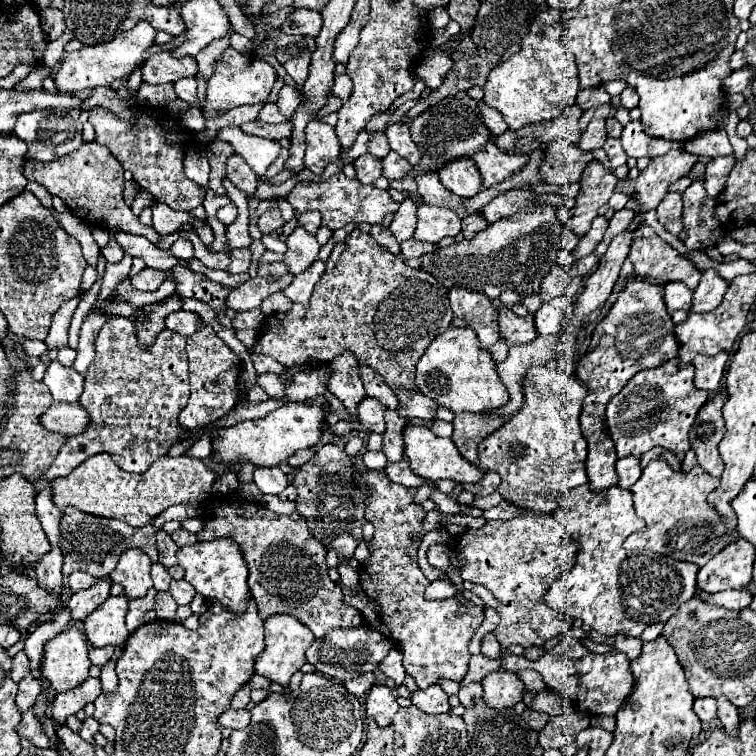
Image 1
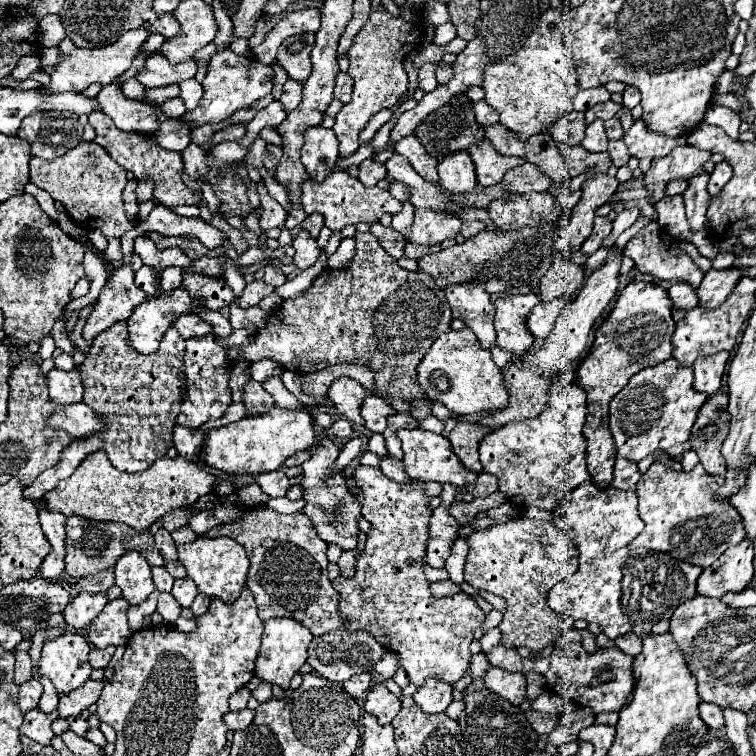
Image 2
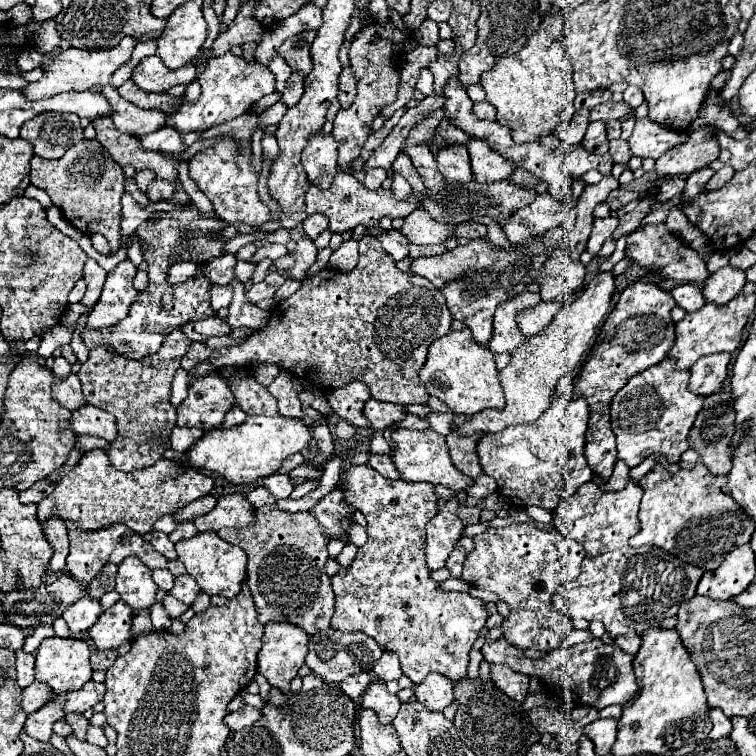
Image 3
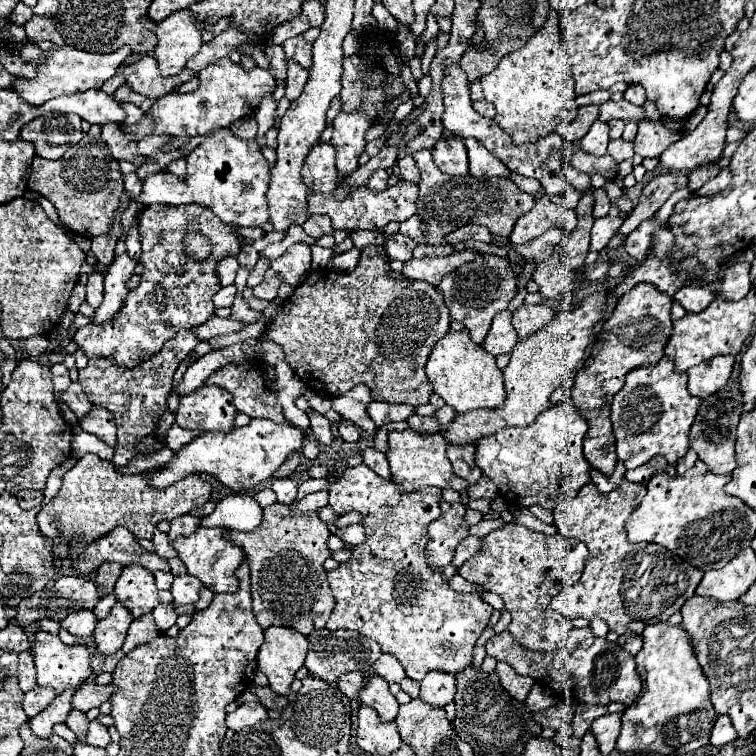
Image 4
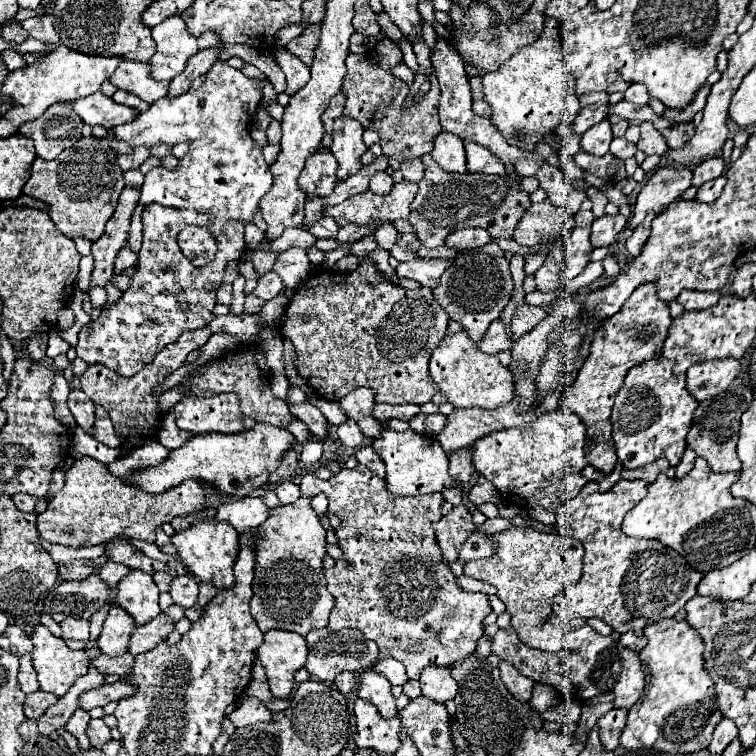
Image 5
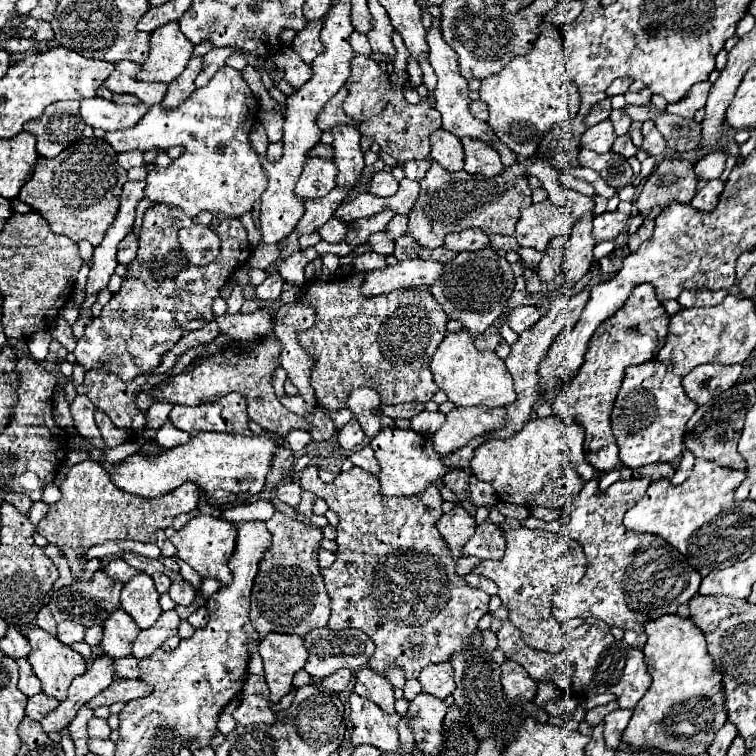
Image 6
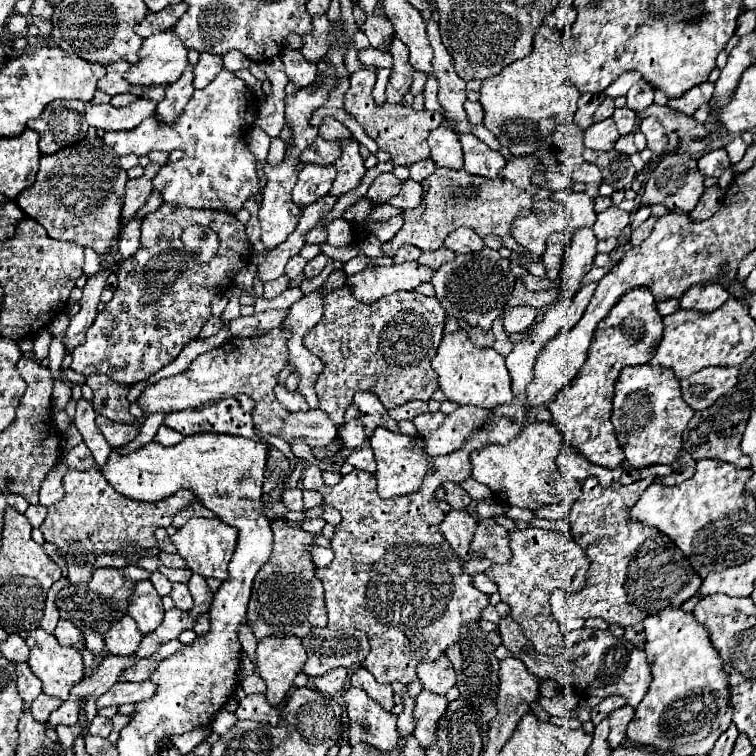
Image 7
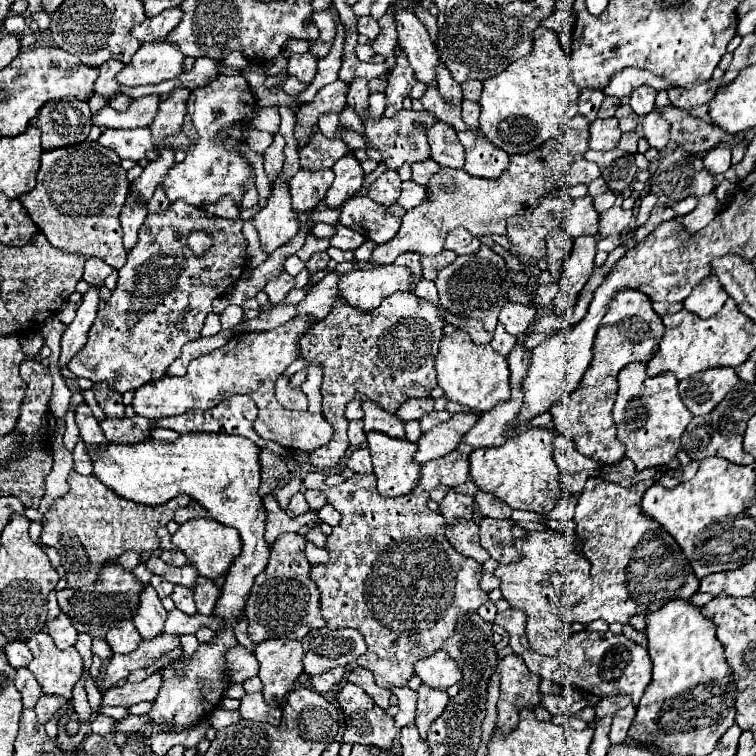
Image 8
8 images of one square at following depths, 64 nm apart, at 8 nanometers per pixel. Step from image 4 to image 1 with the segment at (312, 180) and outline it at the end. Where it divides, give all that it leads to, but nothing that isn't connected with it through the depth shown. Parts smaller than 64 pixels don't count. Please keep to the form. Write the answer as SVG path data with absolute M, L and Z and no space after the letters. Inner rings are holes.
M314 118L306 126L306 156L304 166L314 174L320 174L330 162L340 154L342 146L336 138L334 126L324 124L320 118Z

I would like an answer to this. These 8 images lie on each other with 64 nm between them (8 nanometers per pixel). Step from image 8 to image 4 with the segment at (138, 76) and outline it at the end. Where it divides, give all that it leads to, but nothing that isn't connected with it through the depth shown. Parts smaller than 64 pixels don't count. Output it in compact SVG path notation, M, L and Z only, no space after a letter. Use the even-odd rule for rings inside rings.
M182 8L164 18L156 28L156 36L158 44L154 56L164 76L178 74L186 66L188 58L198 54L202 48L202 30L198 28L198 18L190 8Z

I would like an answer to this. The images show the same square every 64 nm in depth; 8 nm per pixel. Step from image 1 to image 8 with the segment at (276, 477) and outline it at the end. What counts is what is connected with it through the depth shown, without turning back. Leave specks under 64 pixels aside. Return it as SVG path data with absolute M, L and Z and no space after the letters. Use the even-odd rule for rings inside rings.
M296 492L296 494L290 498L290 502L288 502L288 510L294 512L294 514L304 514L304 512L310 510L310 506L306 504L302 492Z

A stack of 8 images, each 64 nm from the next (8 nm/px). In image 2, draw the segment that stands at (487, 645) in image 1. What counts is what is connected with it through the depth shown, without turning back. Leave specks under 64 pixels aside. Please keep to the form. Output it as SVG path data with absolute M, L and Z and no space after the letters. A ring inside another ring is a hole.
M488 630L488 632L484 632L484 636L480 638L480 644L482 644L482 652L490 654L492 648L500 646L500 630Z

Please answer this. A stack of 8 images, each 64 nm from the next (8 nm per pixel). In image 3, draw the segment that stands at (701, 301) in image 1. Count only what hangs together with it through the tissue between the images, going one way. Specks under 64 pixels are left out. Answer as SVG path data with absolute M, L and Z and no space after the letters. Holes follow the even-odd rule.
M724 266L706 278L706 282L702 286L702 294L704 294L706 304L722 306L728 300L732 300L732 296L736 296L736 292L740 292L740 288L744 284L746 284L744 270Z

